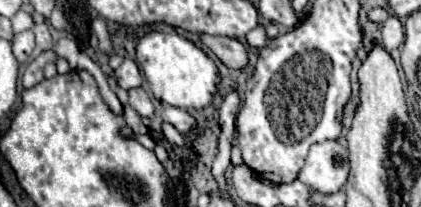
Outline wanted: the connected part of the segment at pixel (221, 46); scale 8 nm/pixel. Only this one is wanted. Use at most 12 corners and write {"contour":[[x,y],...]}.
{"contour":[[201,36],[205,46],[233,70],[249,64],[237,38]]}

